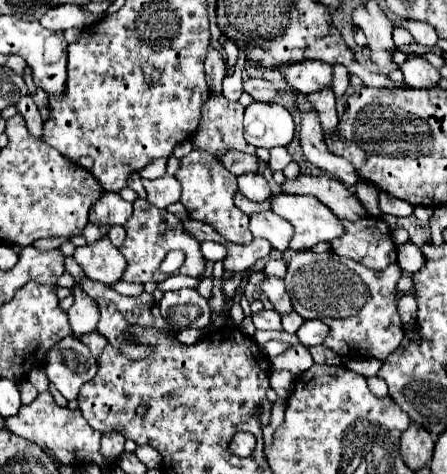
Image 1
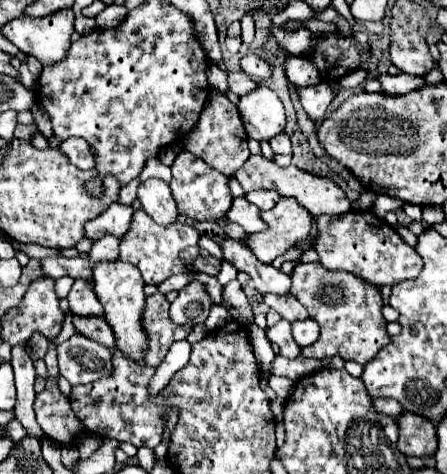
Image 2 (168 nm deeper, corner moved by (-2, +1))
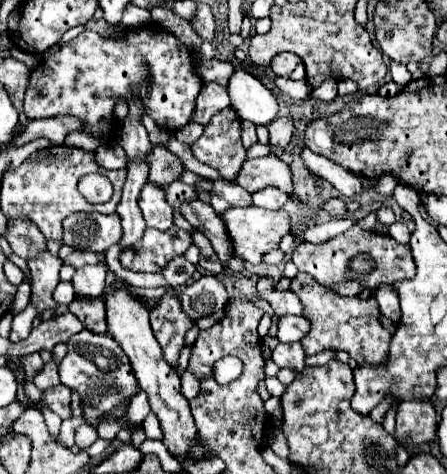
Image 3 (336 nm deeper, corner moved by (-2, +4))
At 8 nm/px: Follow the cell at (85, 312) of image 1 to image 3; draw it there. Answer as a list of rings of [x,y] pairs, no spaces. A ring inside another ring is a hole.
[[[105,263],[85,265],[75,271],[71,283],[73,283],[77,295],[99,297],[99,295],[103,295],[105,287],[107,287],[107,265]]]

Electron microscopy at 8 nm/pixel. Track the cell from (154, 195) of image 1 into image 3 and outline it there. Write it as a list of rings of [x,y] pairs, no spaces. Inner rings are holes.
[[[151,183],[143,185],[137,201],[147,227],[167,231],[173,225],[173,209],[165,201],[165,193],[159,187],[151,187]]]

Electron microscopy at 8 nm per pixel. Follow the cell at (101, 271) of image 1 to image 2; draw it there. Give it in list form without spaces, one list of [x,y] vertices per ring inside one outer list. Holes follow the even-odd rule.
[[[115,260],[115,262],[95,262],[93,264],[93,290],[105,308],[105,318],[109,326],[115,332],[117,348],[137,362],[143,360],[143,350],[145,350],[145,332],[141,326],[141,314],[145,306],[143,286],[145,284],[139,274],[139,268],[133,266],[131,262]]]

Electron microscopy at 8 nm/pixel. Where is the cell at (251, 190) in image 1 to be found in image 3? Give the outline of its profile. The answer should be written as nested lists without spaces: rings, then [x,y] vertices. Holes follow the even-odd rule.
[[[265,187],[259,193],[253,193],[253,205],[269,209],[269,211],[281,209],[287,199],[289,199],[289,195],[277,187]]]

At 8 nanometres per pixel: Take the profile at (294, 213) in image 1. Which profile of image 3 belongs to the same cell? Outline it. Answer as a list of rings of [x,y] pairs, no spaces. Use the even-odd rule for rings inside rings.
[[[245,207],[245,209],[231,209],[231,211],[223,211],[219,215],[225,223],[227,235],[231,239],[231,247],[233,247],[233,257],[239,257],[243,261],[249,263],[261,263],[261,255],[273,251],[279,247],[279,241],[283,235],[289,233],[291,229],[291,219],[285,211],[267,211],[267,209],[259,209],[259,207]]]

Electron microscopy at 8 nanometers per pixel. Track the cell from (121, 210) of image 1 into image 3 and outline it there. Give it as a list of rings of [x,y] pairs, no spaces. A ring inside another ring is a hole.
[[[75,213],[63,221],[63,243],[81,251],[107,251],[121,239],[121,219],[117,213]]]

